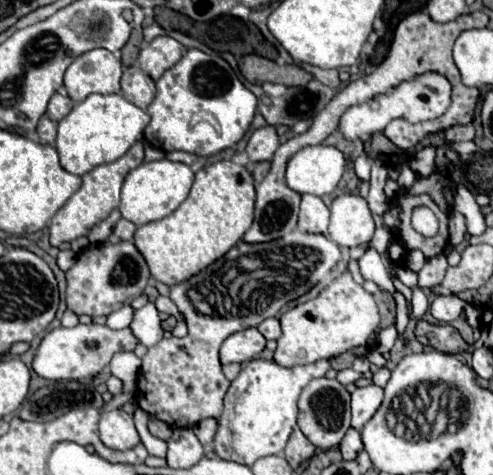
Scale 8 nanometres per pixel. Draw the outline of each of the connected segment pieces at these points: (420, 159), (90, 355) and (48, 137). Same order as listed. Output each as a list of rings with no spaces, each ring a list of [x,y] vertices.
[[[424,148],[424,150],[416,152],[416,156],[410,160],[412,170],[420,176],[428,176],[428,172],[432,172],[432,156],[434,154],[436,154],[434,148]]]
[[[78,324],[74,328],[64,328],[58,326],[42,338],[34,360],[32,368],[40,378],[46,380],[82,380],[82,378],[92,378],[96,372],[104,370],[110,364],[110,358],[118,350],[134,350],[138,340],[130,332],[130,328],[122,330],[112,330],[108,326],[100,324]]]
[[[42,116],[38,122],[38,136],[40,136],[40,144],[54,144],[56,140],[56,122],[50,120],[48,116]]]

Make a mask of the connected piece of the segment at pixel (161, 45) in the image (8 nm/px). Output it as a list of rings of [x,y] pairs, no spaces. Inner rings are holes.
[[[170,36],[154,38],[146,48],[140,50],[138,66],[152,78],[158,80],[168,68],[172,68],[182,56],[186,48]]]

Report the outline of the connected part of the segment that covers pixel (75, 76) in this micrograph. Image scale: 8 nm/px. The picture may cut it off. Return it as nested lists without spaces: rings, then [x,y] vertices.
[[[104,48],[80,54],[64,74],[64,86],[74,102],[82,102],[88,94],[118,94],[122,62]]]

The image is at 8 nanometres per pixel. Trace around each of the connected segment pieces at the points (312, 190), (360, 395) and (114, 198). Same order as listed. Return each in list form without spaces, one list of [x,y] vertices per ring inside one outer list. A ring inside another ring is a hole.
[[[304,146],[298,150],[286,166],[286,184],[298,194],[324,196],[330,194],[342,174],[344,174],[344,156],[334,146]]]
[[[376,384],[356,388],[352,392],[352,428],[360,430],[374,416],[374,412],[382,404],[382,396],[384,390]]]
[[[136,142],[122,158],[114,160],[114,162],[108,162],[108,164],[102,164],[102,166],[96,166],[94,170],[90,170],[88,174],[82,176],[82,186],[78,192],[74,192],[68,202],[52,216],[50,224],[48,224],[48,230],[50,230],[50,244],[52,246],[60,246],[62,242],[72,242],[80,236],[86,236],[88,230],[98,224],[100,220],[104,220],[114,208],[118,208],[120,204],[120,188],[122,188],[122,182],[126,178],[126,174],[136,168],[136,164],[142,164],[144,160],[144,146],[142,142]]]

